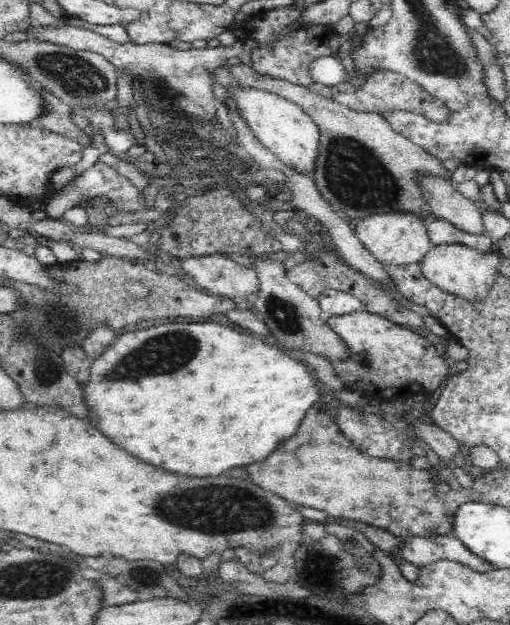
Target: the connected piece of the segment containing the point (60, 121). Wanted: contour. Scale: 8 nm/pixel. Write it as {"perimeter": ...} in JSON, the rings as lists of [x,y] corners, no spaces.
{"perimeter":[[[49,105],[47,115],[41,115],[40,119],[35,121],[33,128],[44,128],[52,133],[64,135],[73,141],[76,141],[81,147],[93,145],[93,139],[85,134],[85,132],[74,125],[69,113],[59,113]]]}

